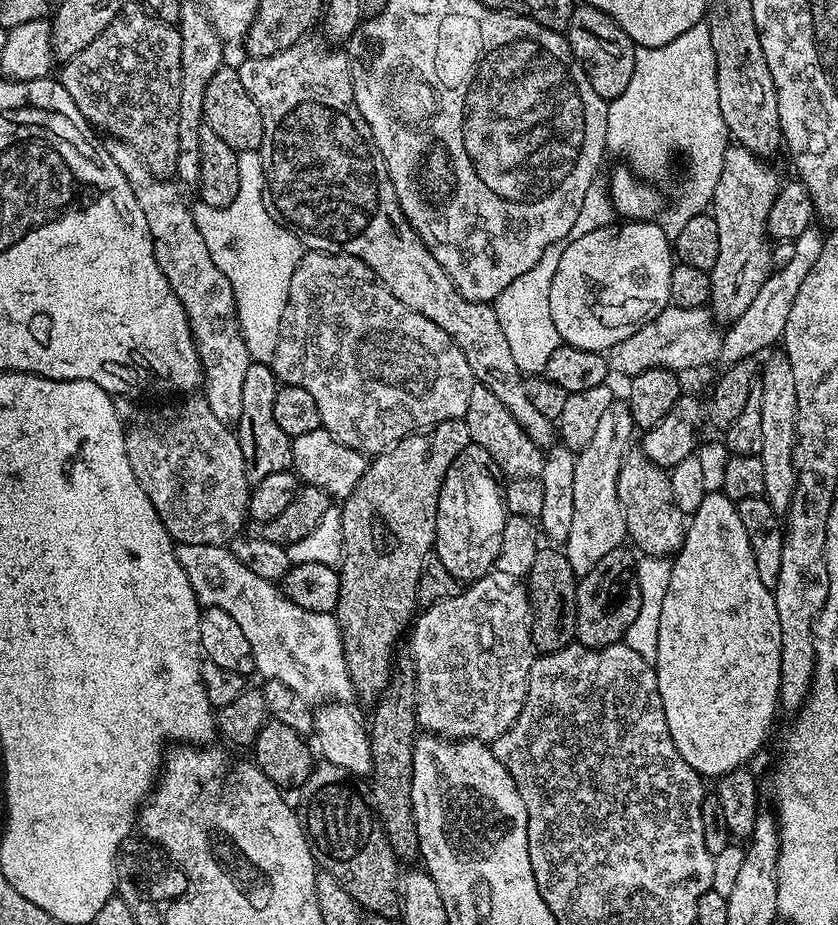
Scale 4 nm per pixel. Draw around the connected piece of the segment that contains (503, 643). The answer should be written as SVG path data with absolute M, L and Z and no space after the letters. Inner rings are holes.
M496 574L483 576L480 580L471 581L457 596L449 600L440 600L437 604L427 605L415 617L410 628L412 636L412 657L410 663L416 671L416 722L425 733L442 736L453 740L483 740L491 742L498 739L506 730L510 730L512 723L518 718L522 706L526 702L528 693L528 675L532 663L538 655L532 647L532 602L528 599L528 589L523 583L509 582Z

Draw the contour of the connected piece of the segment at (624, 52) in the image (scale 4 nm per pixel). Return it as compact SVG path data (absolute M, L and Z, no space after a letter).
M586 2L577 3L574 14L570 14L566 39L586 78L590 78L594 94L610 101L618 98L622 90L626 90L626 85L630 83L630 78L634 74L634 58L638 46L628 37L626 30L622 30L622 26L618 26L618 22L610 18L610 14Z

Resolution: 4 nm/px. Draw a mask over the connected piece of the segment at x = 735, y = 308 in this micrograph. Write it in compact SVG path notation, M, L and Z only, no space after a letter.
M729 146L726 158L722 162L722 174L718 178L718 186L712 195L710 214L718 222L718 262L714 262L710 278L710 311L721 325L733 324L742 313L750 307L750 302L762 290L762 282L774 271L772 264L772 248L768 235L768 215L770 206L774 206L774 198L780 190L782 177L771 168L767 159L758 157L750 150L739 146Z

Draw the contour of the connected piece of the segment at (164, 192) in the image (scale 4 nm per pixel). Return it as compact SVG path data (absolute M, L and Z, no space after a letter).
M108 138L105 141L103 151L107 159L122 174L122 178L130 182L132 196L138 198L138 207L146 217L148 239L154 246L156 266L162 270L164 281L170 282L170 290L178 294L182 310L186 310L186 318L190 322L190 330L204 371L204 401L208 403L218 422L235 426L242 418L242 386L246 379L246 370L254 361L249 356L246 342L240 333L230 282L226 274L222 274L222 270L214 266L214 258L210 258L210 250L206 250L206 238L202 238L202 230L198 230L192 217L189 201L180 197L179 190L172 185L173 181L154 175L146 162L138 158L136 151L121 140Z

